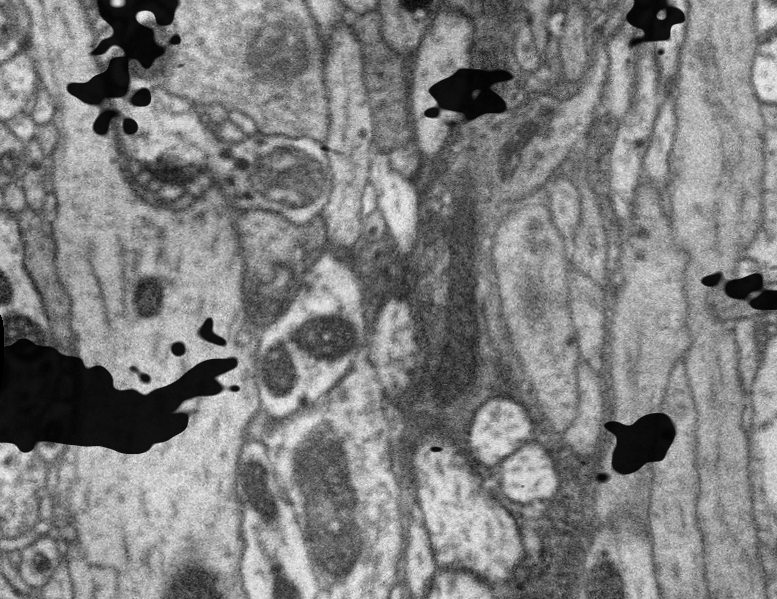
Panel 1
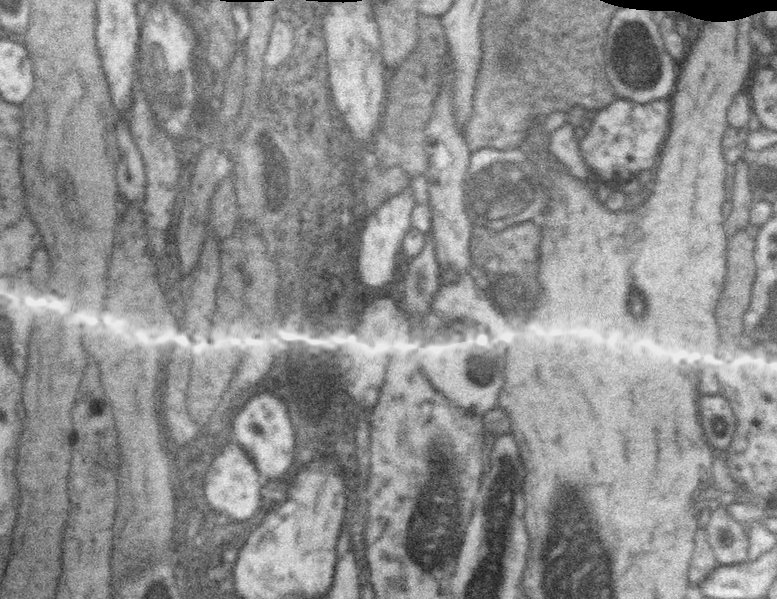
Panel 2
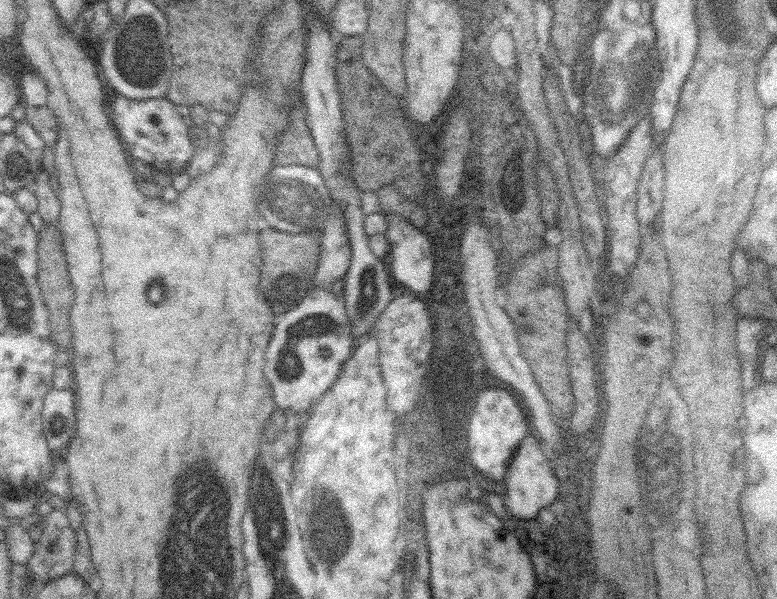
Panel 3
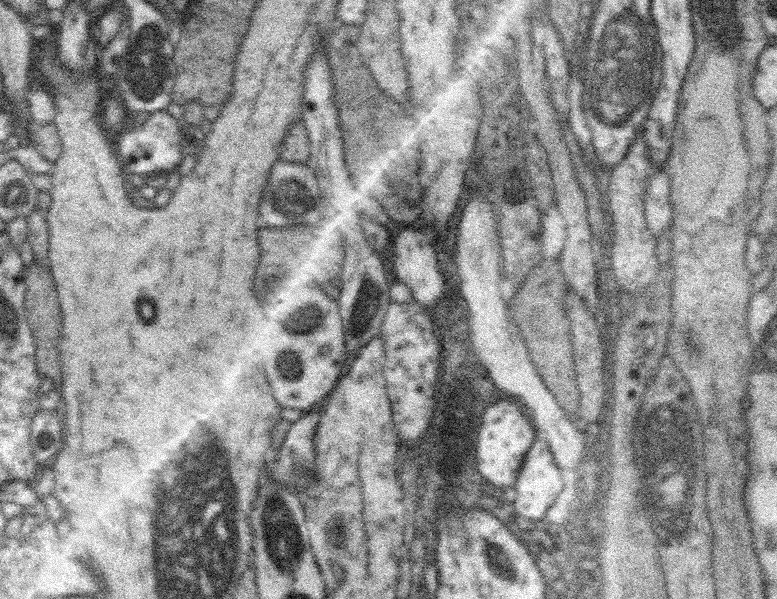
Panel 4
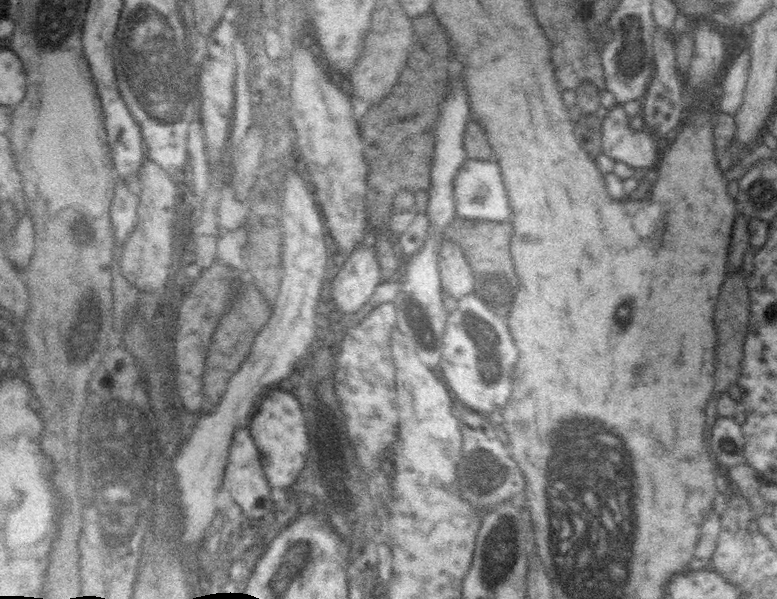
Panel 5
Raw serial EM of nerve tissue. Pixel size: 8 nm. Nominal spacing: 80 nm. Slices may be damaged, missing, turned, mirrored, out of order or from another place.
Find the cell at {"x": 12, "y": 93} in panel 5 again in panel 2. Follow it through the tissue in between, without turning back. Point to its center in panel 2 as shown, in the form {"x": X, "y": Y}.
{"x": 9, "y": 67}

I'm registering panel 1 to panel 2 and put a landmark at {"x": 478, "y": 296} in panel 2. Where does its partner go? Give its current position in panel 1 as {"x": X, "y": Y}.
{"x": 307, "y": 290}

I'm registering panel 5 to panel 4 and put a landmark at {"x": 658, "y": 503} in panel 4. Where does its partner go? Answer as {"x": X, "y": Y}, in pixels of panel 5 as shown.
{"x": 133, "y": 510}

